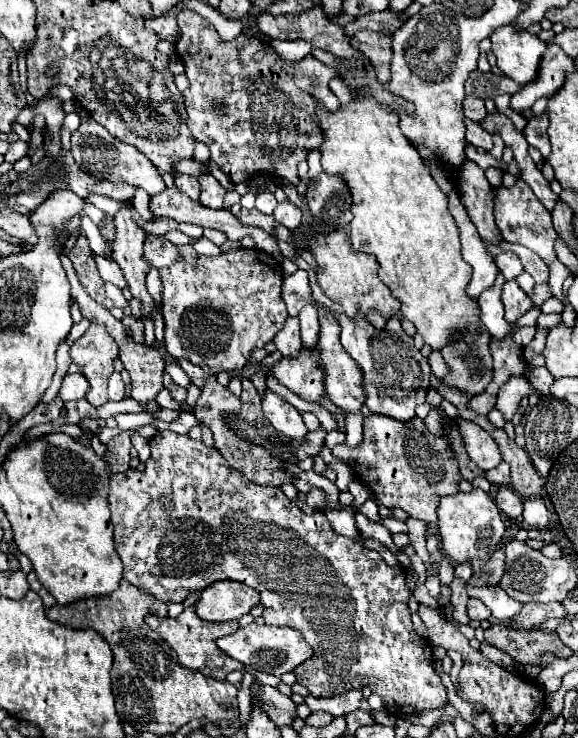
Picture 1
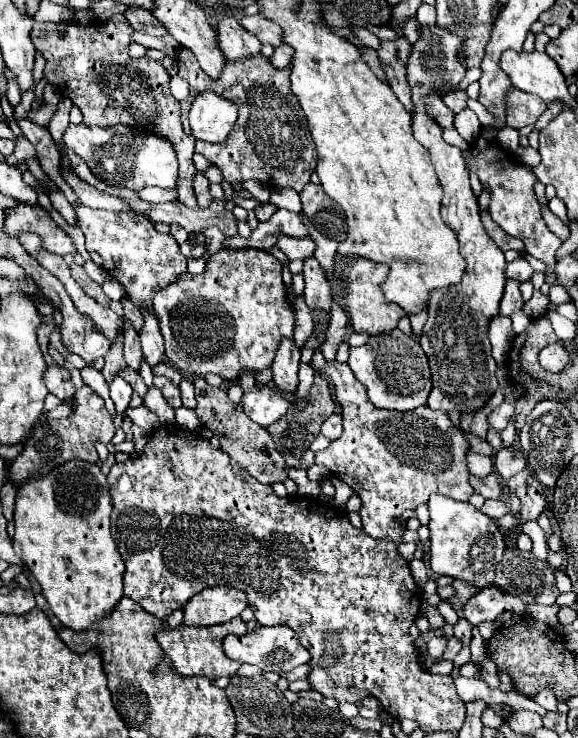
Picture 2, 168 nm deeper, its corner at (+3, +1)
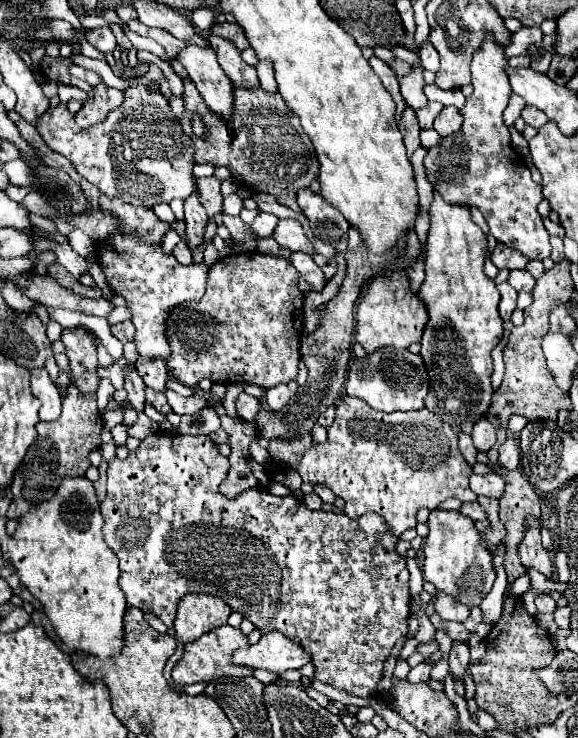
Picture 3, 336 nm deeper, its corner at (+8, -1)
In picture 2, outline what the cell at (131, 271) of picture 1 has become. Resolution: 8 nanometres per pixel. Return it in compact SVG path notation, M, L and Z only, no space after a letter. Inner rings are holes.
M153 313L143 315L143 327L139 331L141 345L143 345L143 355L149 361L151 367L155 367L163 359L163 337L159 333L159 323Z

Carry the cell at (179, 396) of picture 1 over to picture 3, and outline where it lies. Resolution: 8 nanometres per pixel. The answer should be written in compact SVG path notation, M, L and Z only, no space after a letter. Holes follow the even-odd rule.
M146 387L146 401L148 401L156 411L160 411L160 413L164 413L164 415L168 415L168 413L172 411L170 405L166 403L166 397L164 397L162 391L152 391L152 389Z

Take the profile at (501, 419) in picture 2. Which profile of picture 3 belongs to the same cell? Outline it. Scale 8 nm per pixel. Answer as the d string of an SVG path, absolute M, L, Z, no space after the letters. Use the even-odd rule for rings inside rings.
M480 419L474 423L472 441L478 451L490 451L490 447L496 443L496 429L486 419Z

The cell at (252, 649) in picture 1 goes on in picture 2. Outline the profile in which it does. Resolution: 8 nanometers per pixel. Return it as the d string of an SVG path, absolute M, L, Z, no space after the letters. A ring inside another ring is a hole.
M285 625L259 627L259 629L253 629L253 631L247 631L243 637L235 637L233 633L229 633L223 639L223 649L225 649L225 655L233 661L257 665L263 671L271 671L271 673L277 673L277 675L287 673L287 671L295 669L297 665L309 663L309 659L311 659L309 651L299 643L297 633L291 627L285 627Z

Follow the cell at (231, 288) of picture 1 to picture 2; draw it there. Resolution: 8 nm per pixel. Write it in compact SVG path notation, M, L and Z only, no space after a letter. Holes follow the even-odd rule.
M219 249L207 269L193 277L183 273L179 281L155 295L153 313L159 319L169 363L183 373L215 373L235 381L241 369L261 371L273 363L283 337L293 337L295 315L285 299L281 261L261 249Z

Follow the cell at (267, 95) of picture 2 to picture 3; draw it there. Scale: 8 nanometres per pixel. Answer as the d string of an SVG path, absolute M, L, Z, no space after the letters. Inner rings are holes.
M190 79L184 81L184 105L186 111L180 117L182 129L194 139L196 163L224 165L230 169L232 177L258 193L270 193L278 203L300 211L296 203L296 193L318 177L320 163L316 159L314 147L300 127L298 117L286 107L280 93L264 93L262 89L236 89L234 91L234 113L228 123L208 111L198 89ZM200 117L208 127L206 137L196 137L192 131L192 119Z

